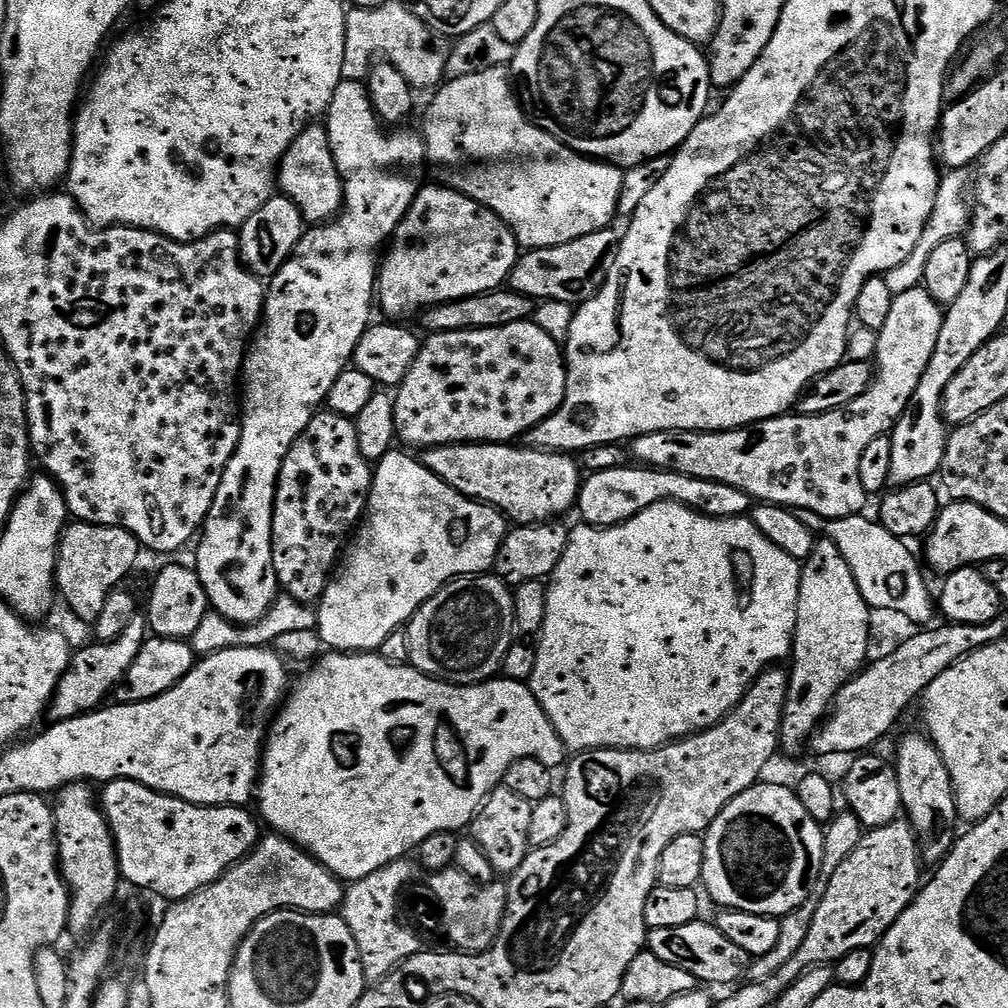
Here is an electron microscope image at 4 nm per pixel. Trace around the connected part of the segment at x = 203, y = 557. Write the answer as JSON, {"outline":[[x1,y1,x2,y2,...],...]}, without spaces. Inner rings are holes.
{"outline":[[341,80,338,90,334,90,334,98,330,102,326,113,326,127,330,138,330,150,334,154,334,162,338,166,338,174,344,180,344,206,335,220,323,226,309,227,305,231,303,238,298,242,298,246,292,251,291,258,277,270,276,275,271,277,270,283,267,285,262,323,251,341,248,355,244,358,240,441,236,447,236,453,232,455,226,466,226,474,222,474,222,486,218,486,218,494,214,494,214,506,210,506,210,514,204,522,204,527,198,536,198,543,195,545,195,548,197,548,194,567,208,595,209,605,217,614,224,616,230,622,245,626,257,624,259,620,262,620,266,613,272,609,272,603,276,601,278,595,276,571,272,569,272,511,276,501,276,483,280,477,282,462,286,458,290,446,294,446,294,442,304,433,306,426,312,421,318,409,327,401,330,386,334,386,334,382,338,382,338,374,342,374,344,369,353,363,358,342,373,319,373,317,371,318,372,304,374,308,374,293,378,288,378,265,382,260,380,247,383,244,385,247,396,235,397,226,400,225,402,218,410,210,414,198,420,193,422,181,420,181,420,176,416,171,422,166,425,167,426,164,426,149,423,139,417,133,415,136,412,132,400,132,404,130,386,130,380,117,376,115,376,111,372,108,367,87,359,80]]}

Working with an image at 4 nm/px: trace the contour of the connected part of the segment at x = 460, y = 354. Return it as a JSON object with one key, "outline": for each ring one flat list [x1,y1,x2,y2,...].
{"outline":[[523,322,502,326,494,330,474,330,473,332,438,332,429,335,420,345,420,353,416,356,414,366,406,374,404,381,398,385,394,392,396,405,394,406,394,422,396,434,401,445,409,449,441,448,444,444,506,444,519,441,519,436,531,433,546,418,550,418,562,406,566,394,568,369,564,363,564,353,561,345,556,343,546,330,539,328,534,322]]}

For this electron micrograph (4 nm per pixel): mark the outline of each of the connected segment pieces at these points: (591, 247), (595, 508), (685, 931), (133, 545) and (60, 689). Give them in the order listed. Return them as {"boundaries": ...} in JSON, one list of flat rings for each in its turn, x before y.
{"boundaries":[[[609,226,594,234,586,234,586,238,574,238,574,242,566,242,562,246,525,251,517,259,512,271,511,291,527,296,535,302,553,300,573,306,579,306,594,298,604,285,606,261,620,242,621,233,614,229,615,227]],[[625,466,623,468,611,468,610,470,591,473,582,483,577,500,577,511,581,512,581,519,592,527,612,527,622,524,629,518,637,516,642,510,656,505,660,501,674,501,684,504,705,516,730,517,745,515,752,506,752,499,744,491,736,487,726,486,724,483,716,483,713,480,698,479,693,476,683,475,680,472,670,472,664,469,650,469,646,466]],[[700,918,686,926,670,930,651,929,646,948,647,951,658,954,662,962,670,962,670,966,682,966,682,970,690,970,697,982,704,983,705,980,708,984,735,985,748,975,750,958,746,950,741,950,736,943,730,942,730,938,726,938,726,934,722,934,722,930,718,930,715,923,703,924,703,919]],[[72,522,64,529,56,554,55,587,64,595,68,608,88,626,95,625,98,614,106,607,106,598,121,587,132,572,142,546,125,528]],[[129,634,123,636,111,644,93,643,93,648,84,648,75,653,72,658,72,663,64,677,60,679,60,684,56,687,55,697,50,705,50,716,53,721,59,722,69,720,75,716,82,716,90,712,95,712,109,699,110,693,123,681,124,676,130,670,130,666,134,662,134,658,138,658,140,653,141,641,135,640,135,635]]]}

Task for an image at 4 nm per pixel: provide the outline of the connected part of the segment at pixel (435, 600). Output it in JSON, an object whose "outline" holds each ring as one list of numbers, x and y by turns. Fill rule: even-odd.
{"outline":[[495,574,457,576,439,588,420,607,406,625,408,664,427,676,444,679,447,684,483,684,493,679,512,648,512,635,517,635,513,589]]}

